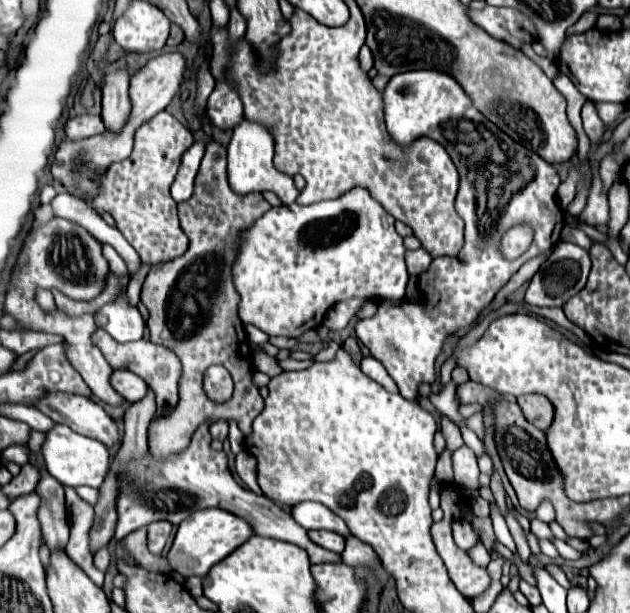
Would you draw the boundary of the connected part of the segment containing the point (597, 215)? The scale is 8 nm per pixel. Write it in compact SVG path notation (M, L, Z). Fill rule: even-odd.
M598 174L594 176L590 198L588 198L584 212L580 214L580 220L586 224L592 224L592 226L608 222L608 196L602 192L602 182L600 182Z

